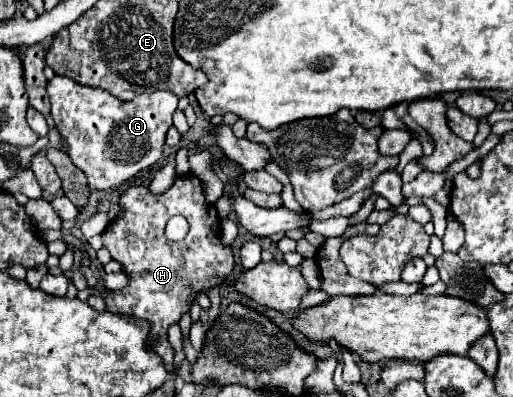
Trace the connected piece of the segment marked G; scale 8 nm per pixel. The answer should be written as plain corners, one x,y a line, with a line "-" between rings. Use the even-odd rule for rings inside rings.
55,75
47,93
51,97
51,115
61,137
69,143
71,161
85,171
91,191
109,189
135,177
139,171
155,165
163,153
167,129
173,125
173,113
179,97
171,91
153,91
133,101
119,101
99,87
83,87
73,79

